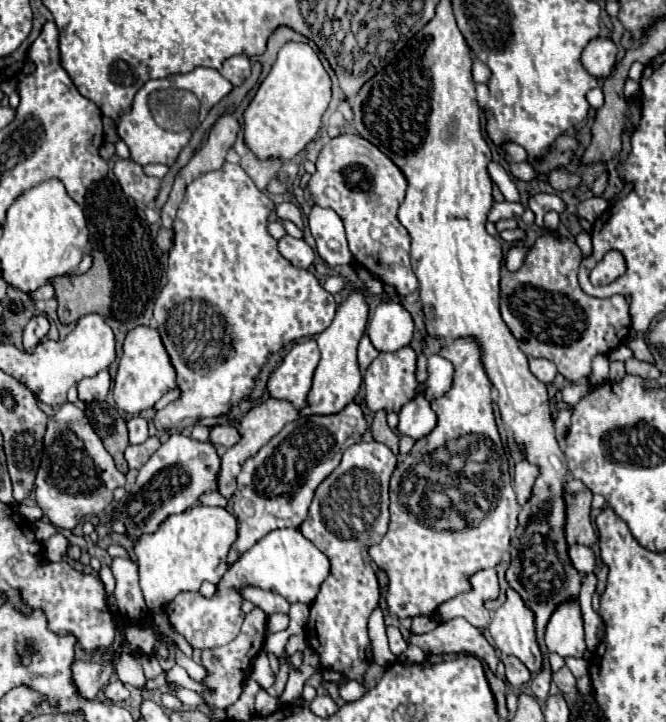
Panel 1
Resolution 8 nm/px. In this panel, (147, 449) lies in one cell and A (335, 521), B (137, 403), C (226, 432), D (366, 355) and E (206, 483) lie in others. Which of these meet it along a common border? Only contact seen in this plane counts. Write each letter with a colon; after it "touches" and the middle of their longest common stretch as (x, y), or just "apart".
A: apart
B: apart
C: apart
D: apart
E: touches (150, 457)

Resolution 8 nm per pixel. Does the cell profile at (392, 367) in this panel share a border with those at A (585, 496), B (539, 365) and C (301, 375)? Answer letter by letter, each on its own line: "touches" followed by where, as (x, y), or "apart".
A: apart
B: apart
C: apart

